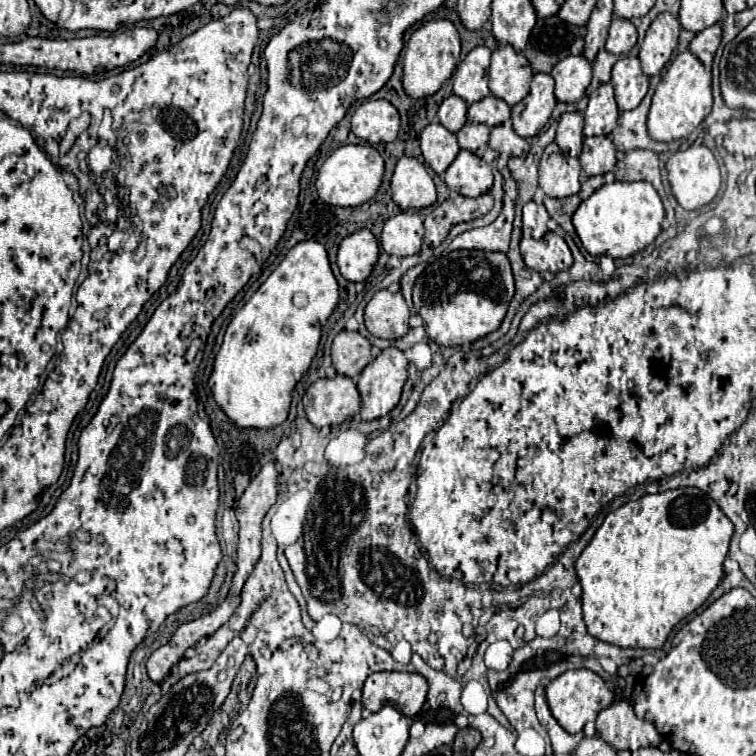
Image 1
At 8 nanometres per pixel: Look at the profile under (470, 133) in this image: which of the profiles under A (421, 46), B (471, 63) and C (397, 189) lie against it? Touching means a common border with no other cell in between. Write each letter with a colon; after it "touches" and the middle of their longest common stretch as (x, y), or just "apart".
A: apart
B: apart
C: apart

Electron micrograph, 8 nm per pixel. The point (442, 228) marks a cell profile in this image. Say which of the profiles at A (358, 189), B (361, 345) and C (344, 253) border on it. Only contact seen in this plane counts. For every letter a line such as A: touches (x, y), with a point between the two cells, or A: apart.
A: apart
B: apart
C: apart

